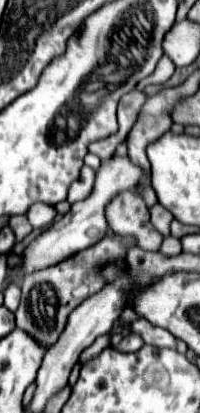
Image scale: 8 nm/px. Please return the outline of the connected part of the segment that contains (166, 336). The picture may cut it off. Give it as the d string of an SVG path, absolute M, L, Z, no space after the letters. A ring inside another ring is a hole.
M143 317L131 323L131 331L139 333L139 335L143 337L143 341L149 343L149 345L169 347L169 349L175 349L175 347L177 347L177 339L175 339L169 331L165 331L165 329L153 325L153 323L149 323L149 321L143 319Z

